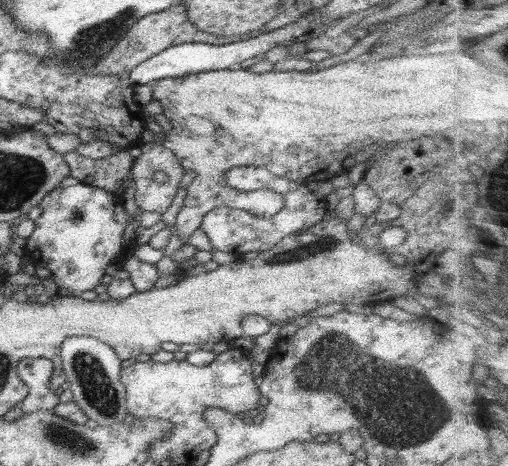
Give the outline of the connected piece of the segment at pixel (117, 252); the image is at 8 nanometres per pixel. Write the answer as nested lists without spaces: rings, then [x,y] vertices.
[[[82,183],[66,188],[58,186],[39,204],[42,213],[26,239],[25,253],[38,267],[50,270],[50,278],[59,290],[78,296],[83,292],[94,292],[101,284],[106,268],[114,262],[121,264],[124,254],[133,245],[132,237],[126,240],[122,234],[136,215],[124,211],[122,197]]]

